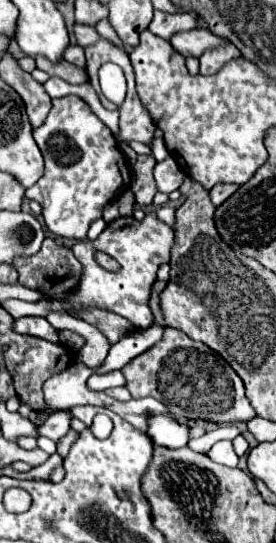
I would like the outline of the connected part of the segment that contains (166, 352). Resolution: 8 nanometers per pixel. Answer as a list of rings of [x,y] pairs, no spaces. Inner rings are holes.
[[[166,328],[164,338],[140,354],[138,394],[132,398],[152,396],[164,402],[170,412],[186,420],[208,420],[216,424],[248,422],[256,414],[244,396],[244,384],[230,364],[212,352],[206,344],[190,340],[178,328]]]

